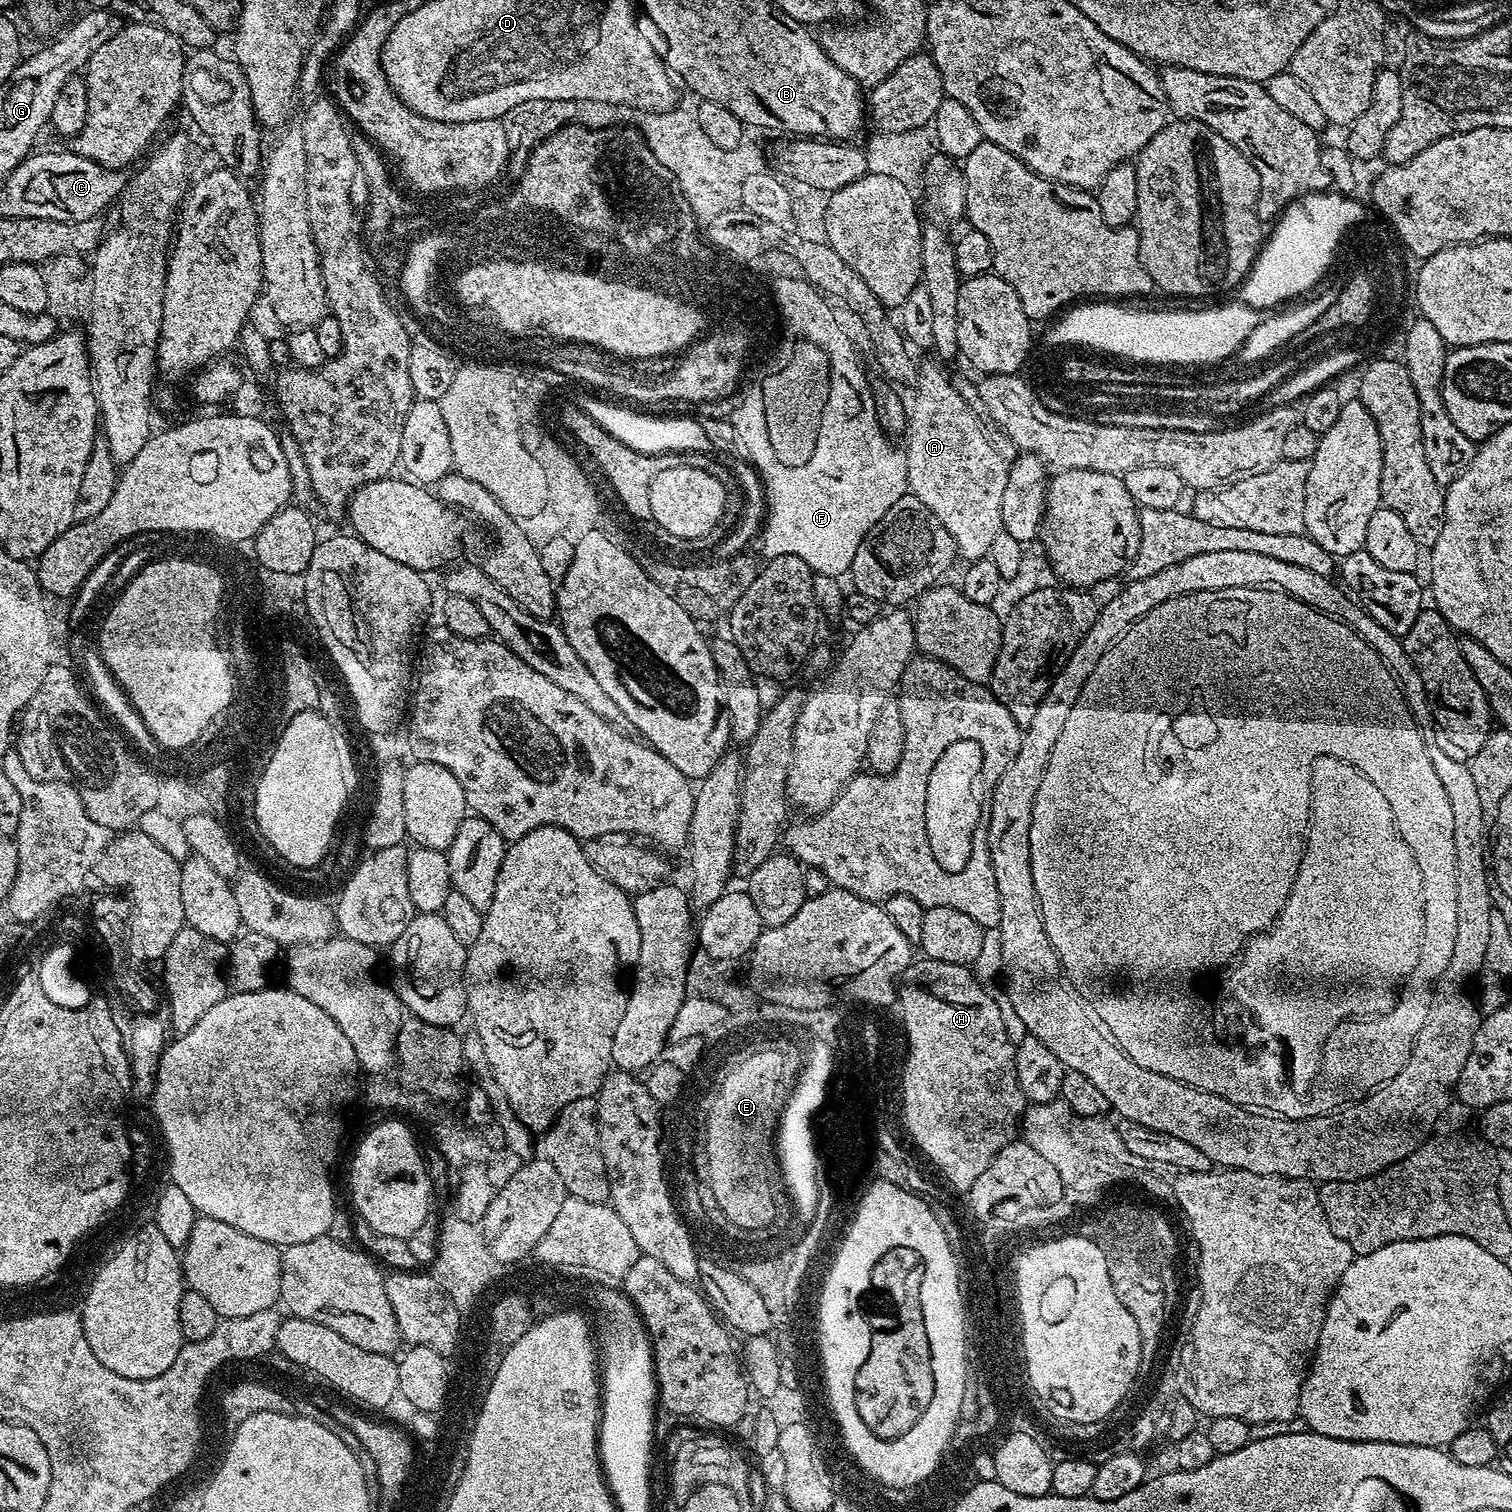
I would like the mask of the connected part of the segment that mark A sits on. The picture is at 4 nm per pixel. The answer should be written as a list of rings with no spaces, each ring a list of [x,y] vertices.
[[[937,361],[934,362],[921,363],[917,367],[914,384],[914,388],[917,388],[916,398],[906,424],[907,433],[910,434],[908,450],[904,452],[906,484],[911,495],[926,505],[936,520],[949,530],[959,557],[975,562],[989,553],[996,534],[1003,529],[1001,508],[1008,462],[988,438],[980,422],[981,417],[962,401],[962,396],[953,388],[951,377],[945,374]]]

